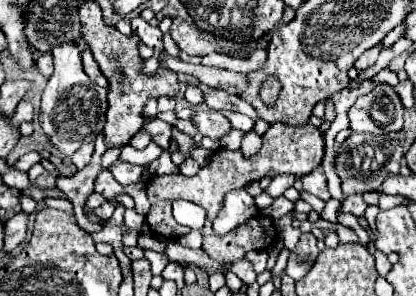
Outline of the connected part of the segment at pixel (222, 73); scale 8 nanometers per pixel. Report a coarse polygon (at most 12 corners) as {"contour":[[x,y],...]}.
{"contour":[[165,55],[165,67],[175,73],[225,89],[231,95],[247,91],[247,73],[193,65]]}

